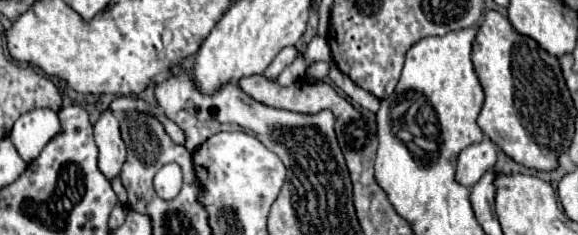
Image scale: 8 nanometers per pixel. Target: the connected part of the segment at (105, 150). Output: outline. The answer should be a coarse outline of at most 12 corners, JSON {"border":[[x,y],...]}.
{"border":[[103,111],[93,129],[99,169],[113,179],[125,163],[119,121]]}

